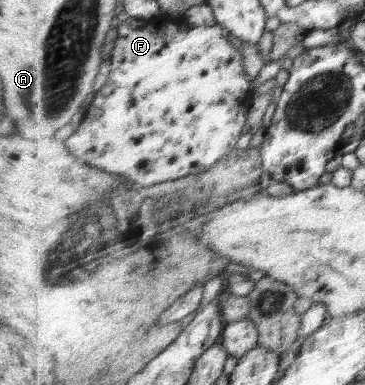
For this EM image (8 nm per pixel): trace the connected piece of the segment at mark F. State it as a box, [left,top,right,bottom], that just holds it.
[66,17,254,186]

